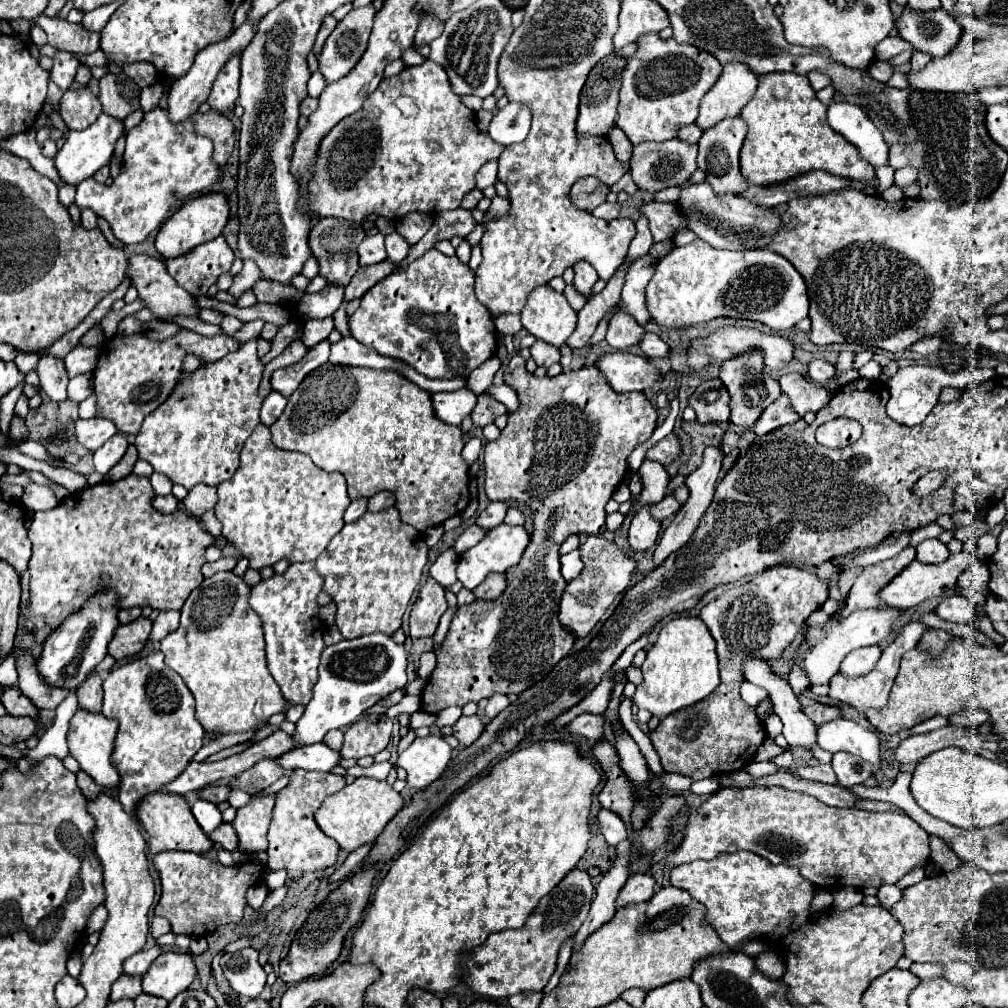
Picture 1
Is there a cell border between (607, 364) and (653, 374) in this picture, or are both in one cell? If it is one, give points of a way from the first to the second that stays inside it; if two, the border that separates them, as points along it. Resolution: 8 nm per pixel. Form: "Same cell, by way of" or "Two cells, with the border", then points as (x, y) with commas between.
Same cell, by way of (630, 368)

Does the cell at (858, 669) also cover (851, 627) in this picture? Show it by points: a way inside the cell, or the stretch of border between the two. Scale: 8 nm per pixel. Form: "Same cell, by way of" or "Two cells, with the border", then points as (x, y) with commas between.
Two cells, with the border (838, 674), (841, 663), (851, 651), (873, 645), (880, 646)

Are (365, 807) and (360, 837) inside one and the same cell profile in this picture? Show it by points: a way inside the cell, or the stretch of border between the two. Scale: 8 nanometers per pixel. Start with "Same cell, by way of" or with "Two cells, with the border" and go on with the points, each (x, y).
Same cell, by way of (363, 823)

